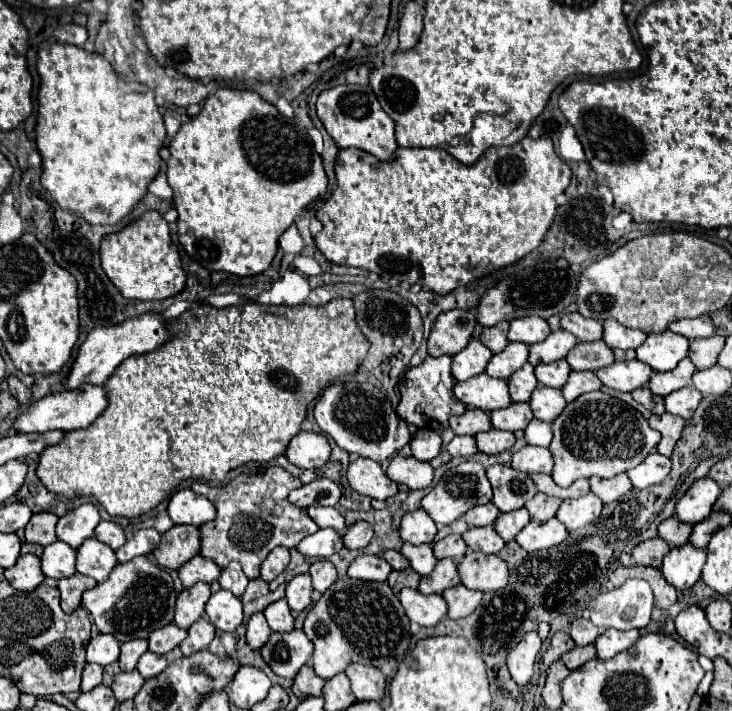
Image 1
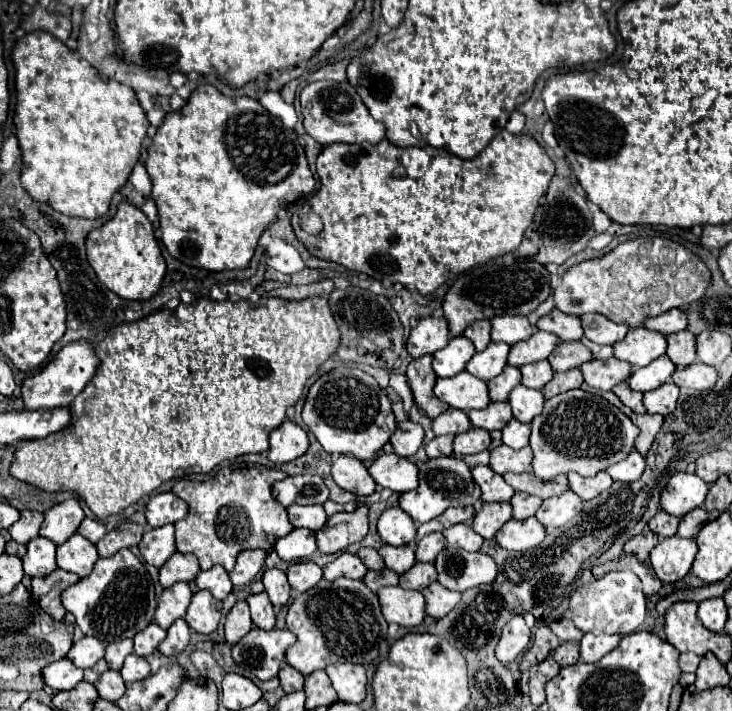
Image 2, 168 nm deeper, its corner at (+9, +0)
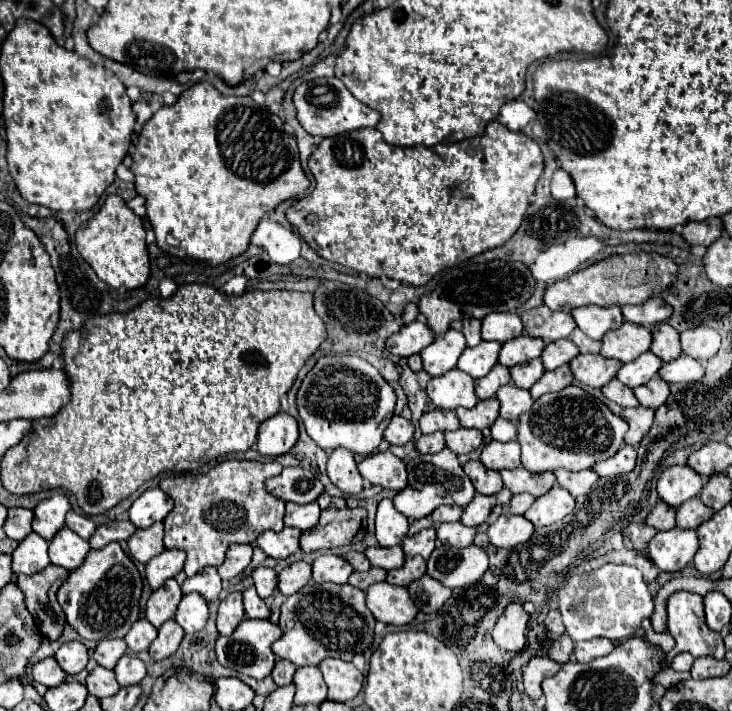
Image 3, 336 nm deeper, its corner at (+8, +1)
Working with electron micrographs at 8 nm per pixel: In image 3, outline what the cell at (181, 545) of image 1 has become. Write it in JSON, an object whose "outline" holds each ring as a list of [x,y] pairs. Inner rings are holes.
{"outline":[[[156,523],[148,529],[138,529],[132,539],[128,541],[130,553],[134,559],[148,563],[152,557],[156,557],[158,553],[164,551],[164,525]]]}

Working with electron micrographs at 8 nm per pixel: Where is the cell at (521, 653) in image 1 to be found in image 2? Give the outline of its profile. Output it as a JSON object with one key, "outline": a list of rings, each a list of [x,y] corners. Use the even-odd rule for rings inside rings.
{"outline":[[[513,616],[505,626],[499,636],[495,654],[503,664],[511,664],[519,654],[523,654],[529,646],[531,630],[527,628],[523,616]]]}

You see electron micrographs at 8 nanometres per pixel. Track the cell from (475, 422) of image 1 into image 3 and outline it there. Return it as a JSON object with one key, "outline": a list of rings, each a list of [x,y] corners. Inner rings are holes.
{"outline":[[[434,409],[430,413],[424,413],[420,419],[422,433],[436,433],[436,431],[456,431],[460,429],[460,421],[454,411],[440,411]]]}

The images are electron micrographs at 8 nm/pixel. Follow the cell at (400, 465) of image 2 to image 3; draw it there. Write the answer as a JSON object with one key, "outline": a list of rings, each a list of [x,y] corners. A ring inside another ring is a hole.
{"outline":[[[378,451],[358,463],[358,469],[366,481],[386,489],[402,491],[408,485],[408,473],[402,459],[390,451]]]}

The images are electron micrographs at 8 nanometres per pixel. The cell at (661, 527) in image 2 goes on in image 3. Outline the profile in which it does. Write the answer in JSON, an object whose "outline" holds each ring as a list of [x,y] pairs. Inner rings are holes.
{"outline":[[[662,501],[650,511],[648,519],[646,519],[646,525],[658,529],[658,531],[670,531],[672,527],[676,527],[674,523],[674,513],[676,509],[672,509],[670,505],[664,505]]]}

